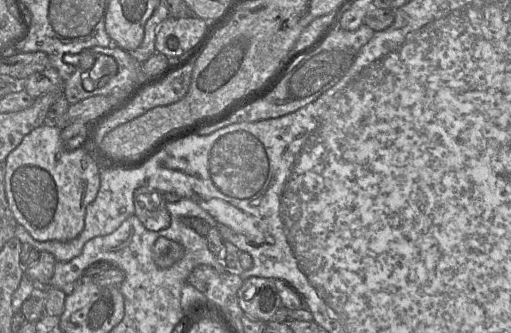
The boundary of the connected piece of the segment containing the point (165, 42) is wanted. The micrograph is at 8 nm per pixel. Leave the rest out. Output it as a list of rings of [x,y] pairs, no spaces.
[[[191,16],[164,20],[156,33],[155,50],[166,57],[179,57],[195,47],[204,33],[206,21]]]

